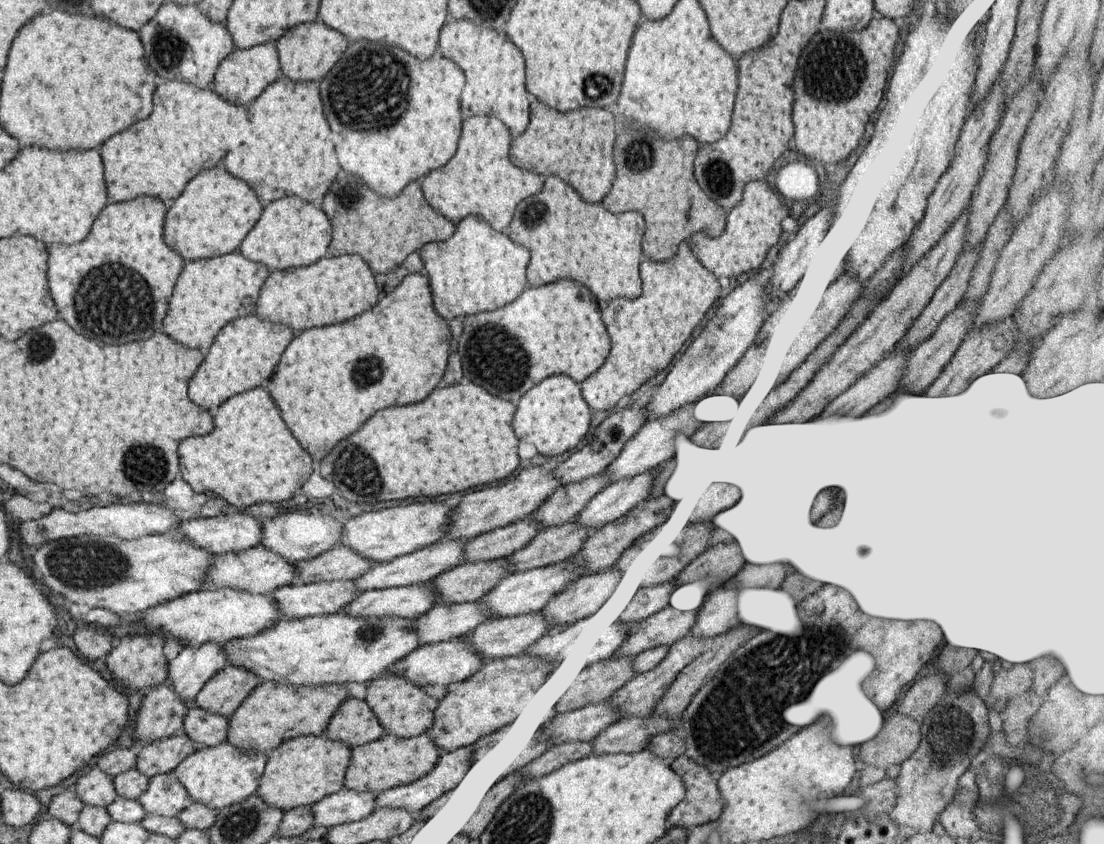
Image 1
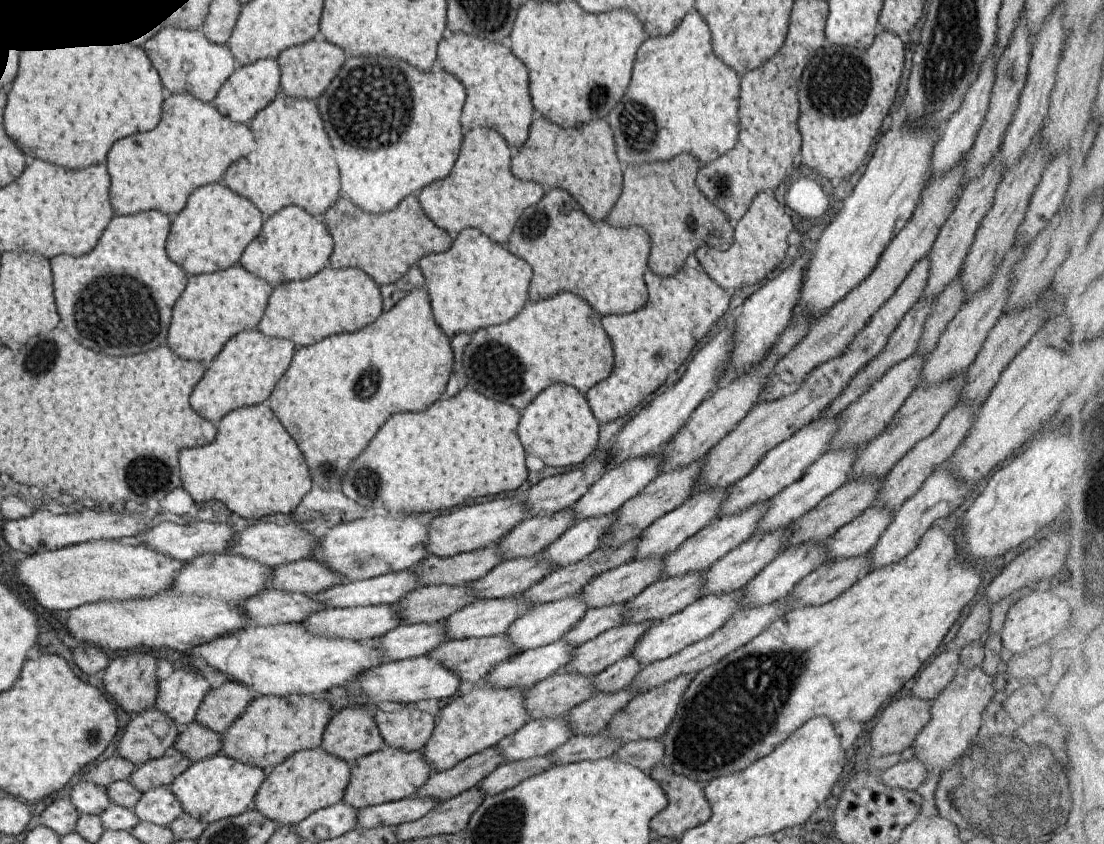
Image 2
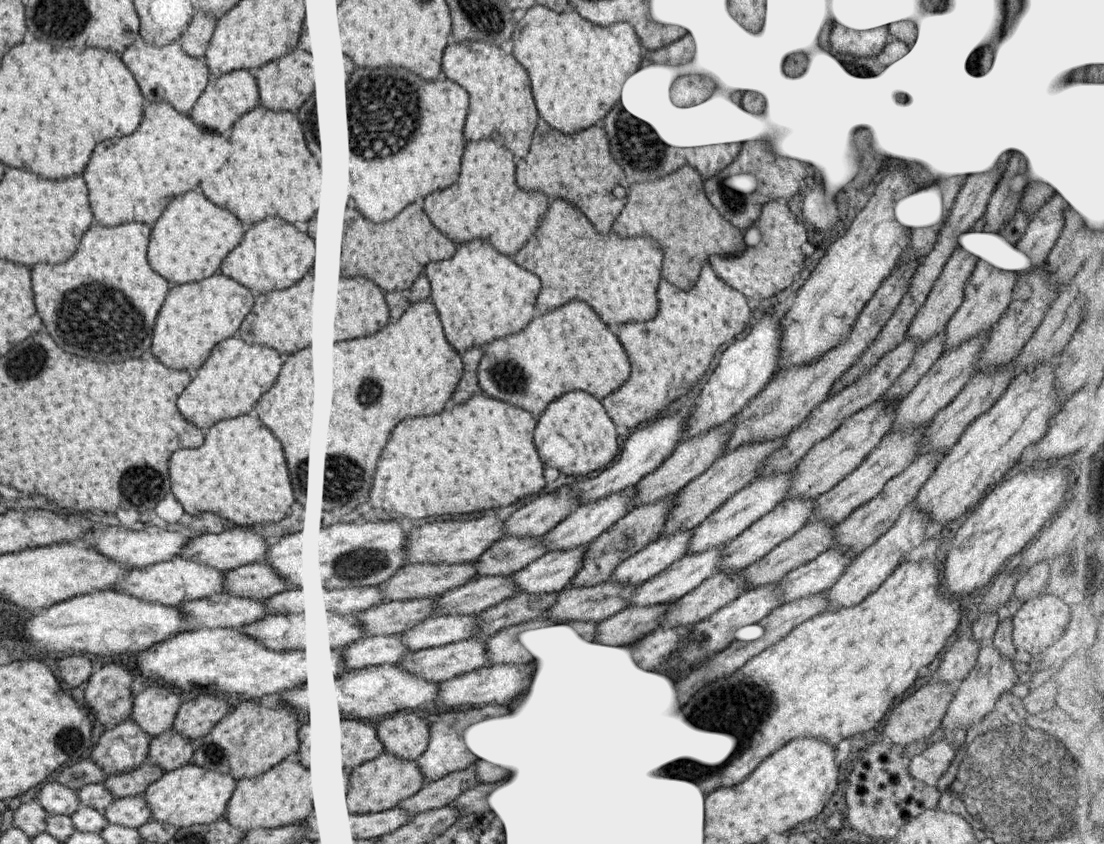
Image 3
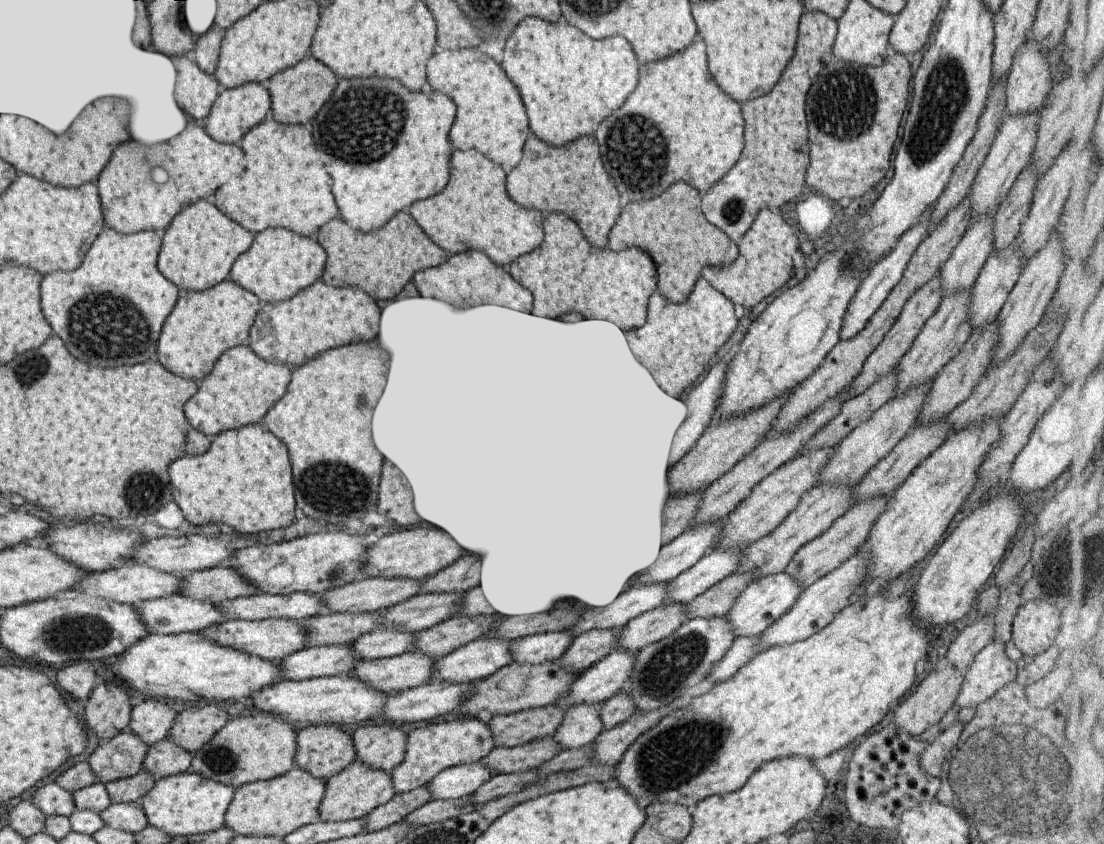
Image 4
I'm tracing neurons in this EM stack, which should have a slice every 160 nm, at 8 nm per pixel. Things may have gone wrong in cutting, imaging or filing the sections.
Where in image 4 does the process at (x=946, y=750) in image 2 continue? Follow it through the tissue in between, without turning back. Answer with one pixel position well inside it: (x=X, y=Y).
(x=990, y=669)

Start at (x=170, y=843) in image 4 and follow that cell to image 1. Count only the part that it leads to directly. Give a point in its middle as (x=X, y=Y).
(x=251, y=824)

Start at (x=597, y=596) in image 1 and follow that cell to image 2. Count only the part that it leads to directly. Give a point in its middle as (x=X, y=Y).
(x=536, y=627)

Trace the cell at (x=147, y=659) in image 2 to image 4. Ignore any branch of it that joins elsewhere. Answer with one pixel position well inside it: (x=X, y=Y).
(x=106, y=712)

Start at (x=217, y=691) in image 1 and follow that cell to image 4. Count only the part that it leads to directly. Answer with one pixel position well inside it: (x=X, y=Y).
(x=193, y=728)

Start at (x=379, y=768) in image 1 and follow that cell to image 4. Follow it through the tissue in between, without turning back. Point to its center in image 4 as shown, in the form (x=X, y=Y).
(x=350, y=795)

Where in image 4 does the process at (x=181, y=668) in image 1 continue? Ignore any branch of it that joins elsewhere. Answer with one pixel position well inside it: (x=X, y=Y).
(x=150, y=720)

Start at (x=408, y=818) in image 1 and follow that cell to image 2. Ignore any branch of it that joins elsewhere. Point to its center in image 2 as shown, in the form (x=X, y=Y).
(x=377, y=839)

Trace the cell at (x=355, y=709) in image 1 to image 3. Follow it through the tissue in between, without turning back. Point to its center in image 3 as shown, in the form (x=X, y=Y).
(x=349, y=743)

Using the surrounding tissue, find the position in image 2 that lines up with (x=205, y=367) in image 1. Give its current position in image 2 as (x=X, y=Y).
(x=213, y=372)

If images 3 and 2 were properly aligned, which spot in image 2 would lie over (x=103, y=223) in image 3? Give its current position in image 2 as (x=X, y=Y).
(x=119, y=223)

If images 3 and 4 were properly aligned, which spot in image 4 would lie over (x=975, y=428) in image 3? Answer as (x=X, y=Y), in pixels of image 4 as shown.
(x=964, y=428)

